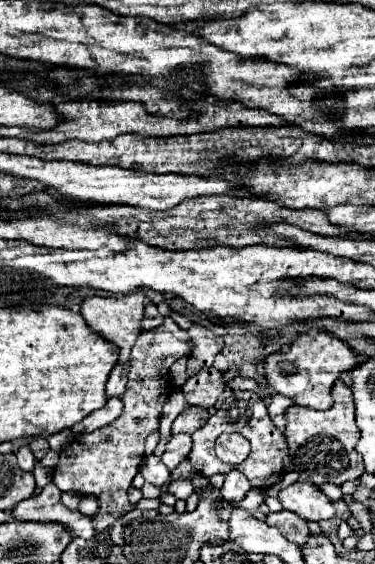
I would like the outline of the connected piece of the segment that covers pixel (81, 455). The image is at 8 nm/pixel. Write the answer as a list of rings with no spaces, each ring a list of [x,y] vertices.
[[[166,317],[160,327],[152,331],[142,331],[130,357],[128,385],[122,393],[122,415],[92,433],[76,437],[62,451],[60,463],[54,469],[54,485],[60,491],[74,491],[78,495],[92,495],[98,499],[100,509],[92,517],[96,531],[106,531],[116,519],[134,509],[134,505],[128,501],[126,491],[140,469],[146,437],[160,425],[162,405],[170,395],[168,369],[176,359],[188,355],[190,349],[192,345],[188,333],[180,329],[170,317]]]

